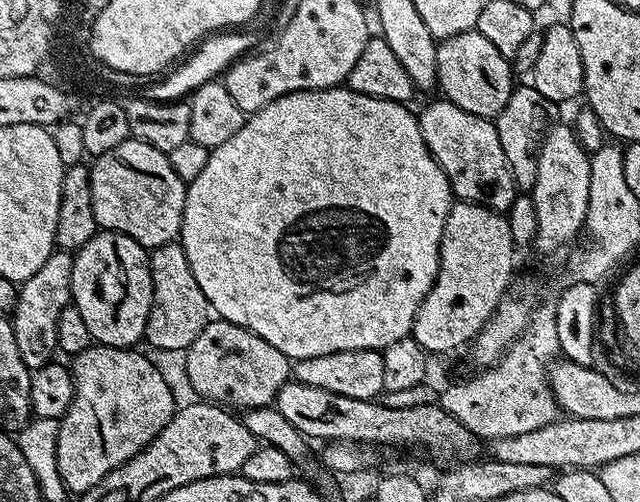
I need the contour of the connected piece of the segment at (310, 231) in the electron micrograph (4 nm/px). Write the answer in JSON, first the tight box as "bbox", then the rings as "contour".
{"bbox":[178,86,454,362],"contour":[[[347,86],[316,88],[312,92],[291,92],[274,102],[270,102],[265,108],[259,108],[257,112],[251,113],[245,119],[242,130],[238,130],[238,134],[234,134],[234,138],[229,138],[226,142],[222,142],[222,146],[209,151],[206,170],[202,170],[202,174],[198,174],[198,178],[194,178],[194,182],[187,185],[188,193],[184,199],[184,213],[182,214],[182,226],[180,227],[178,242],[186,250],[186,262],[190,262],[190,270],[194,270],[194,278],[198,278],[198,286],[202,286],[202,294],[206,294],[209,309],[219,319],[234,322],[234,326],[242,326],[258,338],[266,338],[266,342],[270,342],[270,346],[282,350],[282,354],[286,354],[289,361],[292,362],[302,358],[318,358],[322,354],[341,352],[342,350],[370,350],[371,348],[383,350],[388,348],[391,343],[398,342],[399,339],[411,337],[414,318],[418,314],[418,306],[422,306],[422,302],[432,288],[432,284],[436,281],[436,275],[440,269],[442,230],[446,226],[446,218],[452,209],[454,197],[452,187],[448,185],[446,174],[438,166],[438,162],[432,157],[426,142],[422,138],[417,113],[415,111],[412,113],[410,109],[411,107],[408,104],[399,104],[393,100],[383,100],[382,98],[370,98],[366,94],[353,92]]]}

